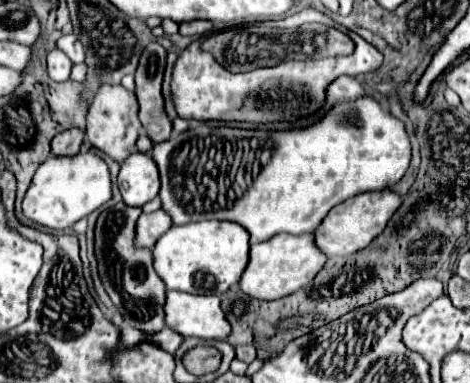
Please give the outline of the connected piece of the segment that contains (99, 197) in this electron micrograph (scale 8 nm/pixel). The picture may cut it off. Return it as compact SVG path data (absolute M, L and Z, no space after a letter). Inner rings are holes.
M91 151L77 153L75 157L49 157L33 175L33 181L23 197L23 215L49 229L67 229L75 221L87 217L105 201L111 199L109 169L101 157Z

